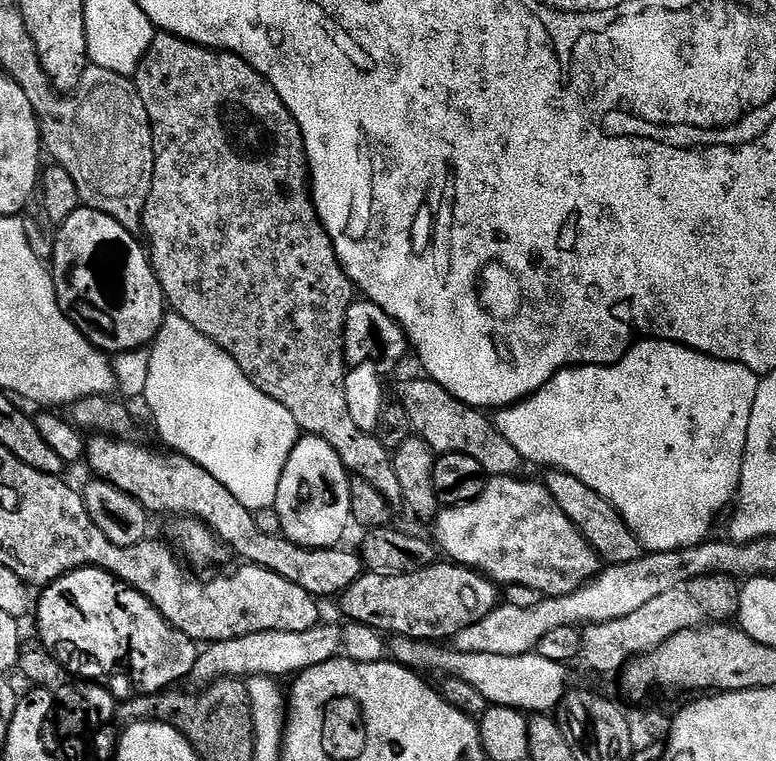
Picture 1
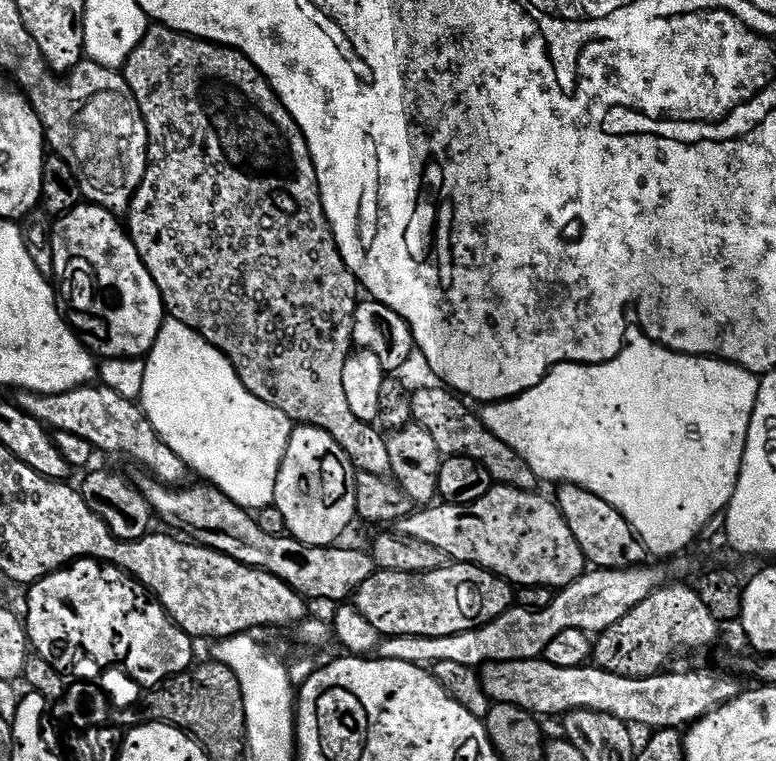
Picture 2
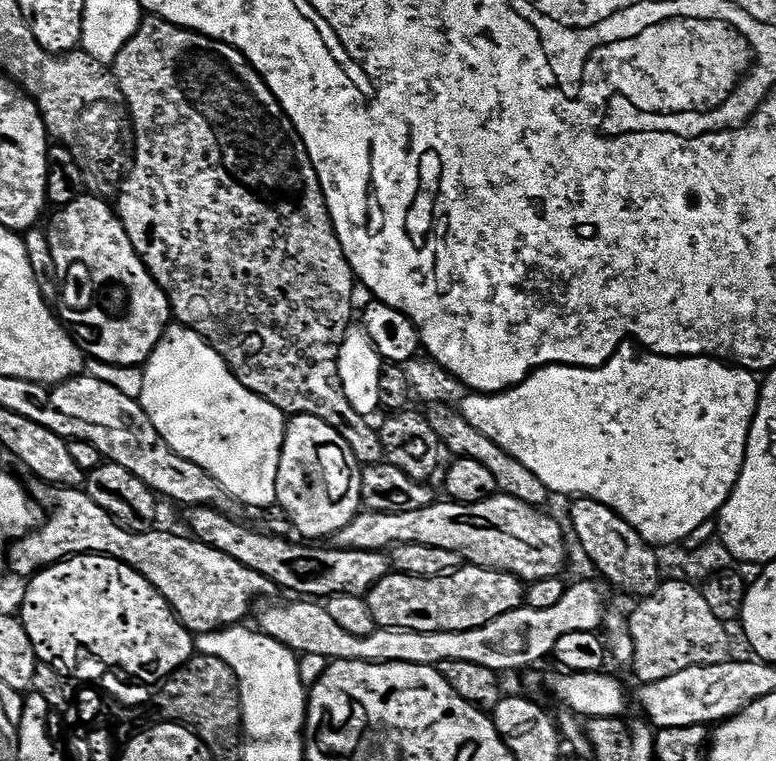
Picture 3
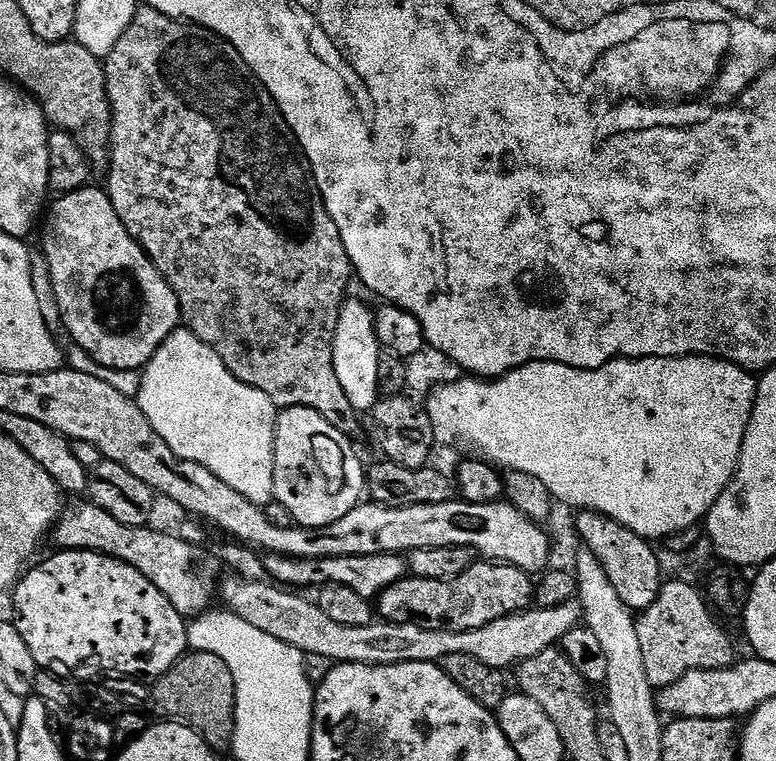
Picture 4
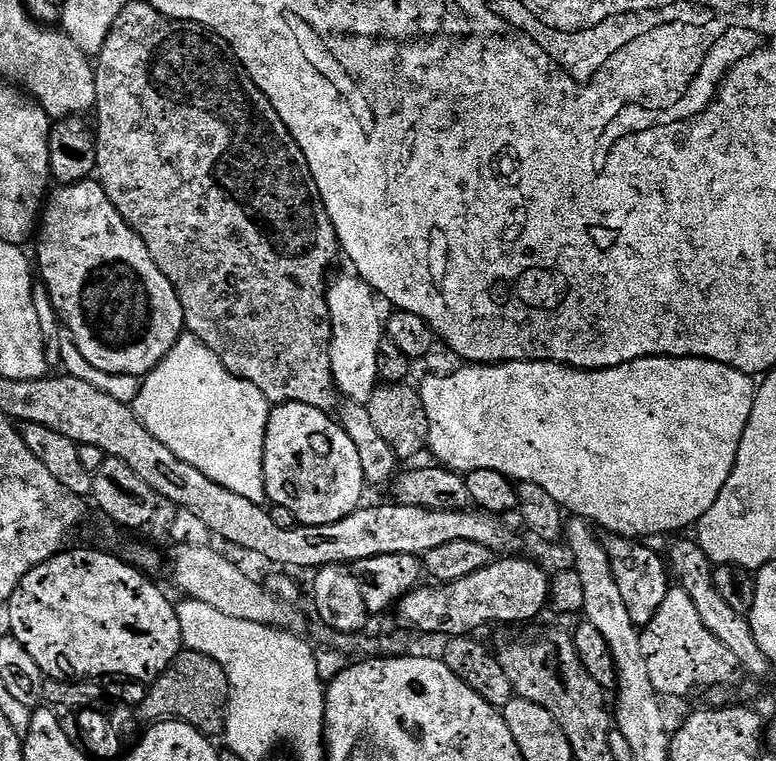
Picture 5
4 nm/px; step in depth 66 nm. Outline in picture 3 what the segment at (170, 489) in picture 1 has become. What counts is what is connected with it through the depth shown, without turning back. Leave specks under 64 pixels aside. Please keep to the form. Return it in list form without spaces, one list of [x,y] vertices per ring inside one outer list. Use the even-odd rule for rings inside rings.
[[[192,506],[187,509],[188,524],[191,535],[195,539],[201,540],[206,546],[214,550],[222,550],[222,554],[230,554],[242,566],[262,574],[270,582],[276,584],[277,589],[285,588],[288,592],[297,592],[295,595],[300,598],[327,598],[337,596],[345,592],[355,596],[367,597],[367,594],[383,576],[387,576],[390,571],[389,557],[384,552],[371,552],[370,550],[354,550],[353,548],[320,548],[324,546],[313,546],[308,542],[295,544],[295,539],[270,536],[263,531],[255,532],[252,528],[247,528],[244,524],[239,524],[236,520],[231,520],[226,513],[220,512],[216,506]]]

